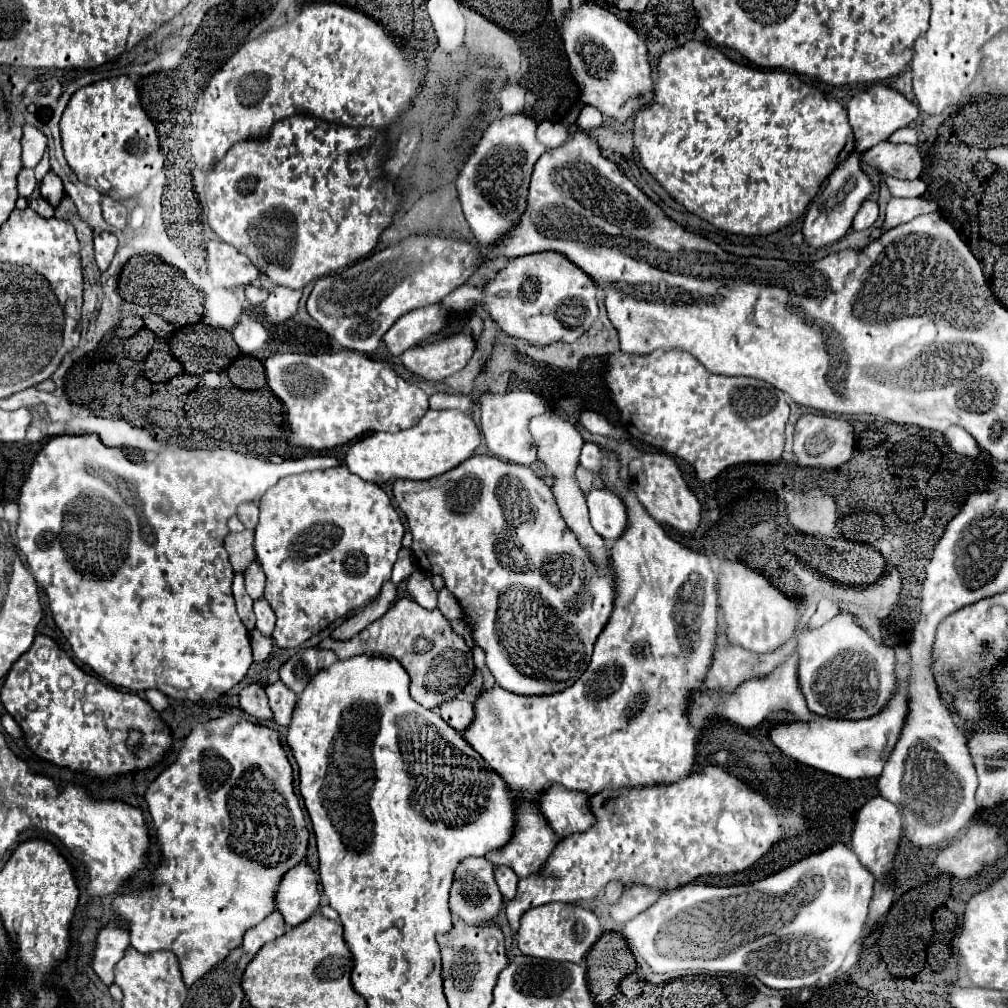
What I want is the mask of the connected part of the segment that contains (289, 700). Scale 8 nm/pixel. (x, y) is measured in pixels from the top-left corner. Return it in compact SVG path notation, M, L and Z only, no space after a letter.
M276 681L272 685L266 685L266 695L270 699L270 709L274 713L274 719L278 725L290 725L294 709L296 709L296 693L292 693L284 683Z

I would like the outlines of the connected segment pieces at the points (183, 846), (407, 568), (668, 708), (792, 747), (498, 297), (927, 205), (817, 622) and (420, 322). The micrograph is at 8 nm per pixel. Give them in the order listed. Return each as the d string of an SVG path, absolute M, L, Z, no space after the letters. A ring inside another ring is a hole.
M228 713L222 715L209 722L198 724L184 741L184 747L180 749L176 761L172 765L168 765L158 779L148 787L146 791L146 803L148 803L148 811L152 815L152 823L158 831L158 843L160 843L160 865L154 869L150 885L140 887L138 891L132 893L124 893L118 895L112 901L112 911L124 921L128 933L130 933L130 945L134 949L138 949L140 953L154 953L154 951L172 951L178 961L180 961L180 969L182 969L182 977L186 985L192 985L194 981L198 981L204 973L208 973L208 969L212 969L216 963L220 963L232 949L236 949L242 943L244 933L252 927L258 925L260 921L264 921L272 911L276 911L276 891L278 885L282 881L282 877L296 867L308 851L308 839L310 839L310 831L308 831L308 823L306 823L306 815L304 809L300 805L298 795L294 793L294 779L292 779L292 765L286 757L286 751L282 747L280 741L280 733L276 729L270 729L266 725L258 725L252 723L240 715Z
M400 549L398 561L396 561L394 571L392 571L392 583L394 585L404 583L414 573L414 569L416 569L416 559L414 559L412 549Z
M584 443L580 465L596 471L606 481L606 487L624 501L628 513L626 531L610 547L616 591L612 617L600 633L590 667L580 681L560 693L544 697L522 697L496 685L474 701L476 721L472 721L472 729L464 733L468 743L504 777L504 781L510 781L512 791L520 797L518 823L512 841L504 849L488 853L486 857L494 865L510 867L518 877L528 877L530 873L540 871L558 843L558 837L534 805L538 793L548 785L560 783L566 789L594 795L602 789L674 783L690 773L698 735L688 723L686 707L690 693L700 689L704 681L716 645L718 595L710 559L704 553L696 553L672 541L660 523L648 515L640 501L636 501L636 493L622 481L622 465L616 451L602 449L596 443Z
M896 647L896 691L884 709L872 717L846 721L846 719L830 719L812 715L810 721L790 721L778 723L770 729L768 737L776 749L780 749L786 757L814 767L818 771L826 771L838 775L842 779L864 779L864 777L878 777L894 751L900 733L906 725L908 705L910 705L910 673L912 673L912 659L906 647Z
M542 251L512 259L484 289L472 285L456 287L444 297L444 305L448 309L472 309L474 305L482 305L502 331L526 339L532 345L548 345L554 341L574 343L598 319L596 291L594 279L566 255Z
M892 197L888 201L888 207L886 207L886 217L884 217L884 225L880 229L874 229L874 239L884 231L884 229L892 229L900 223L906 223L922 213L930 213L930 211L936 211L938 205L934 201L926 201L926 199L896 199Z
M822 599L822 603L818 603L816 613L810 617L808 627L820 627L820 625L824 625L824 623L830 621L838 611L840 611L840 609L838 609L836 603L832 603L830 599Z
M440 303L430 307L420 307L416 311L402 315L384 335L388 351L392 355L402 355L406 349L414 347L428 335L438 333L446 325L446 319L448 311Z

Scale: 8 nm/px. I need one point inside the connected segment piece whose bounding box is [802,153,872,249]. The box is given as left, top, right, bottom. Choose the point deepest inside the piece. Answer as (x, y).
(830, 215)

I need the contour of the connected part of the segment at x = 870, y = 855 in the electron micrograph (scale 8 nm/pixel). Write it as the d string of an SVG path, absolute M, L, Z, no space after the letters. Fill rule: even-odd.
M877 795L860 809L850 847L856 853L856 857L860 859L860 863L876 877L876 881L884 881L890 869L894 867L894 857L898 851L900 835L902 835L902 817L895 804Z

